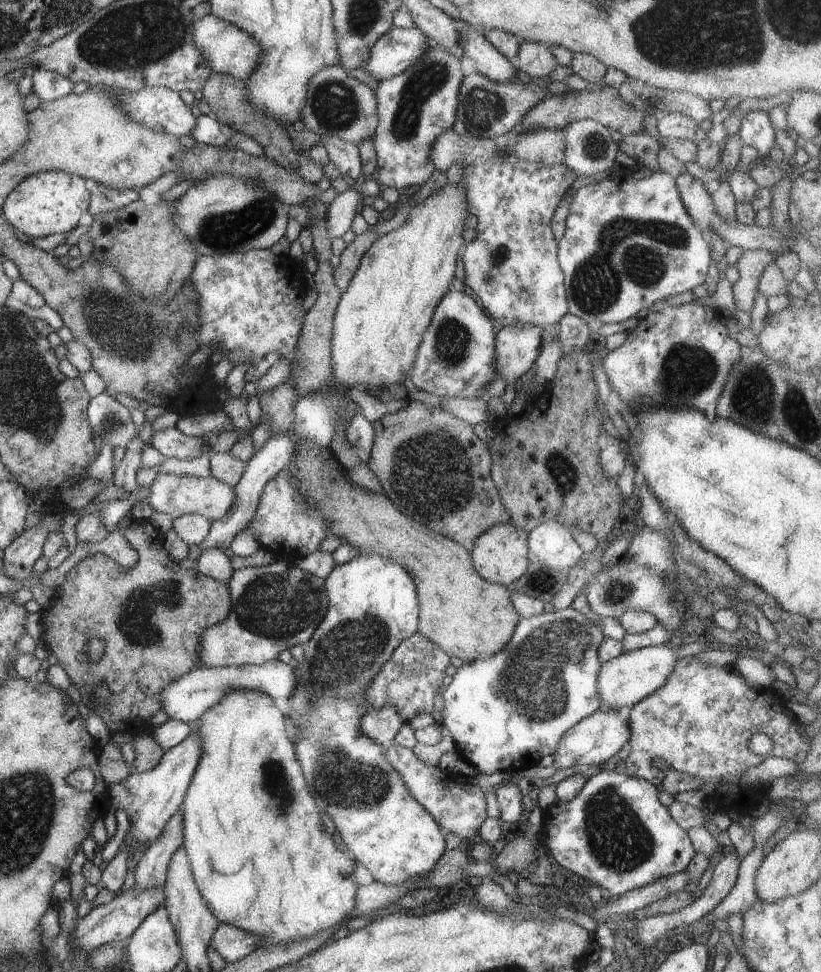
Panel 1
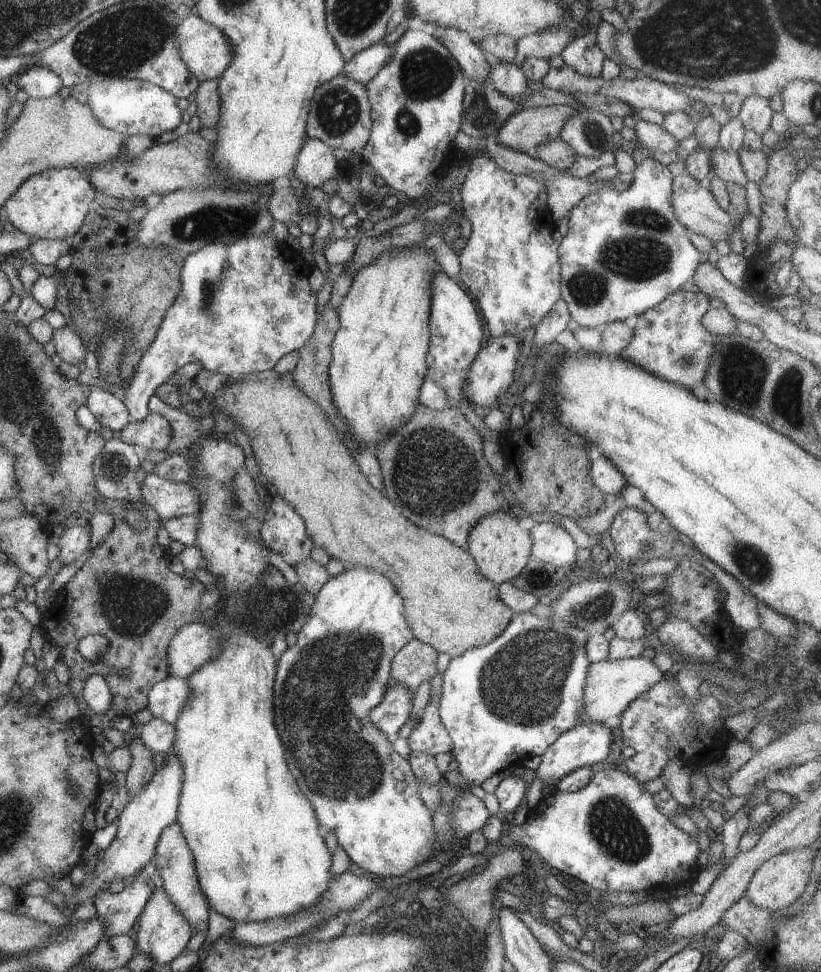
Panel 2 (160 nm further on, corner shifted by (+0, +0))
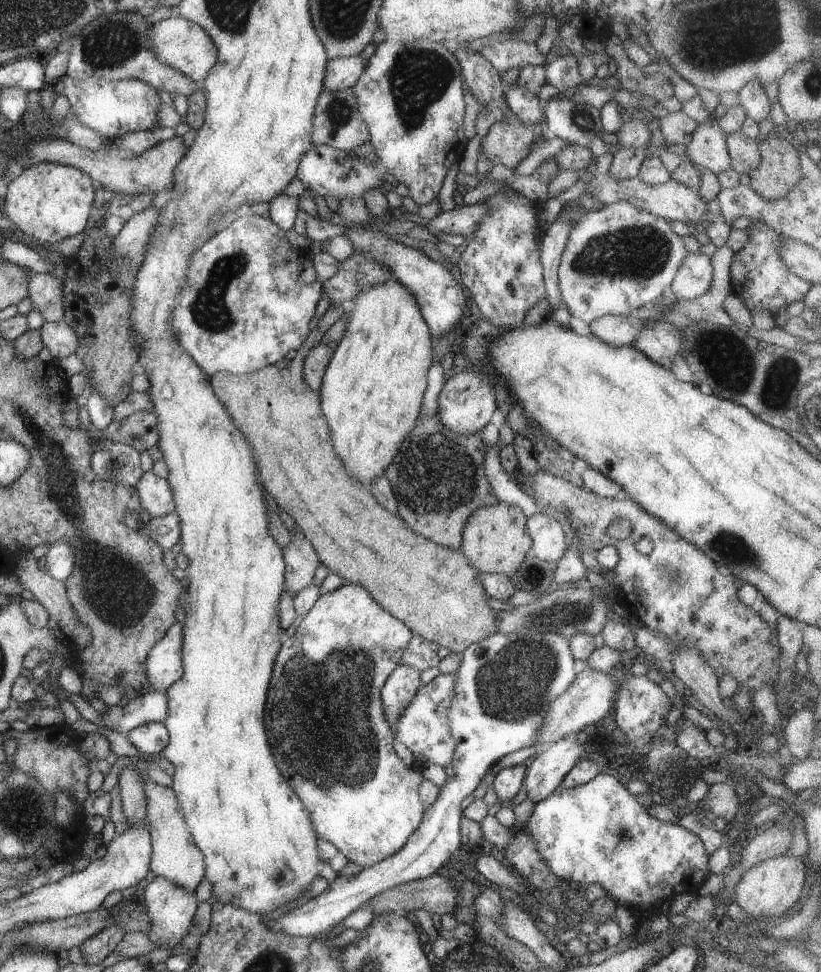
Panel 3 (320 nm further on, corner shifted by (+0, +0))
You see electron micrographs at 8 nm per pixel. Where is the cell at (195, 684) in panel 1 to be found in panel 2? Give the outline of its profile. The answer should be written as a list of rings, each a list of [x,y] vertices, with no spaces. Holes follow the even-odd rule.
[[[168,676],[149,690],[146,708],[154,719],[174,724],[181,708],[190,697],[191,686],[187,686],[187,678]]]

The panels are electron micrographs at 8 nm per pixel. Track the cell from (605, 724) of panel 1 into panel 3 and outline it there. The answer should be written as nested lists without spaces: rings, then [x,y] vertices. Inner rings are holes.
[[[574,736],[540,749],[538,757],[527,767],[523,782],[532,802],[539,803],[560,787],[566,773],[582,756],[584,748],[572,740]]]

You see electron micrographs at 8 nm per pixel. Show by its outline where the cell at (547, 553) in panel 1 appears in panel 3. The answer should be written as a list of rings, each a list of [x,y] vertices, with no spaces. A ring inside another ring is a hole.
[[[540,512],[526,518],[525,531],[533,540],[530,556],[557,563],[566,552],[566,534],[550,513]]]

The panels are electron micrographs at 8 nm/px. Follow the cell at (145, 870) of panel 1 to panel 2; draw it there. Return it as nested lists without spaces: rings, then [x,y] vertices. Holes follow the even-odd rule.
[[[152,860],[135,876],[132,885],[125,886],[121,892],[95,895],[94,908],[105,926],[102,939],[130,934],[150,895],[159,888],[163,888],[163,880]]]

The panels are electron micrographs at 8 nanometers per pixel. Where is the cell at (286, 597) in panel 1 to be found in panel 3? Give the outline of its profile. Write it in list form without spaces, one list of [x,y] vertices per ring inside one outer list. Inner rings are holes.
[[[174,623],[147,654],[145,667],[150,691],[165,693],[182,678],[182,630],[181,623]]]

